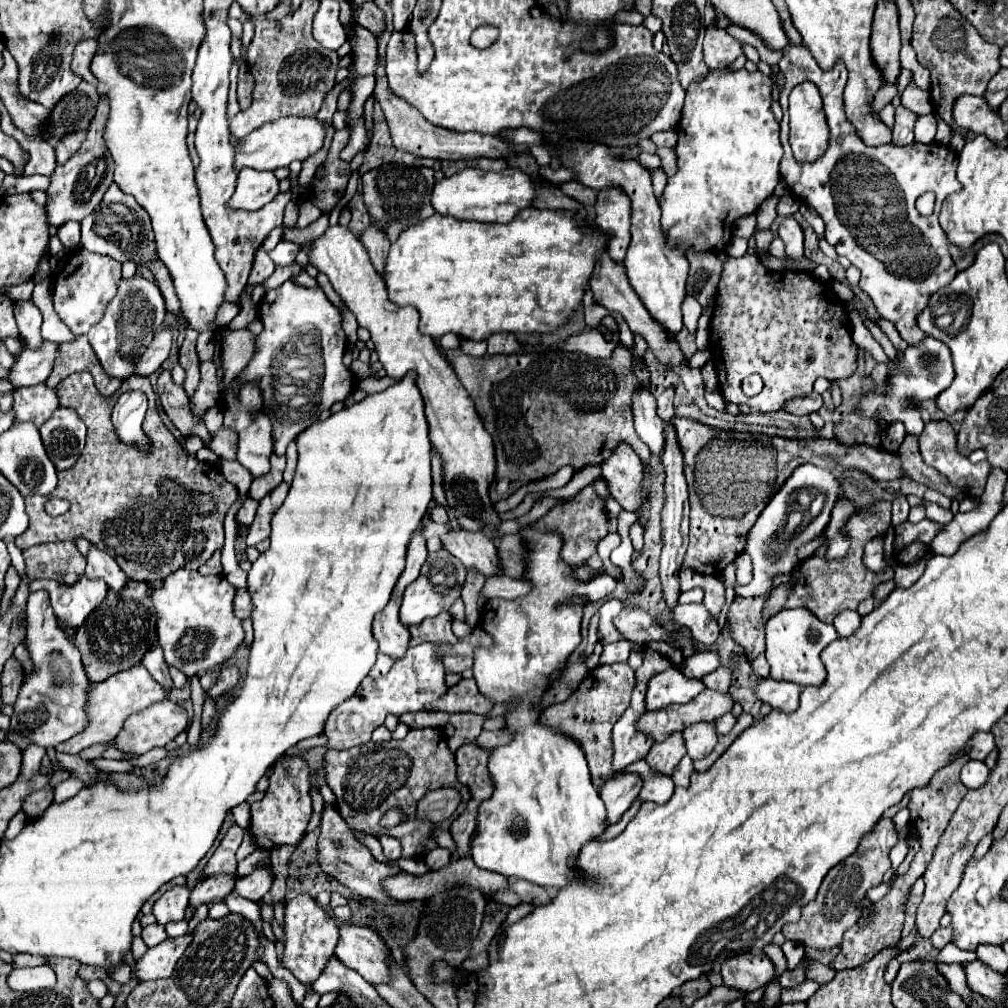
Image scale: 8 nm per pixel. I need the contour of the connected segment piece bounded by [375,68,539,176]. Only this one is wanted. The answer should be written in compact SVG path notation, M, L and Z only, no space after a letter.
M377 68L375 70L375 78L377 78L377 90L375 90L375 98L379 100L381 108L383 108L383 114L385 114L385 120L389 124L389 130L391 130L391 136L393 136L393 144L397 150L401 152L411 152L415 156L423 156L423 158L437 158L437 160L469 160L469 158L481 158L481 156L489 156L489 158L497 158L497 156L507 156L509 158L509 164L513 168L523 168L527 170L531 176L539 176L539 166L535 162L533 156L527 156L527 154L521 154L521 156L511 156L509 148L505 142L501 142L497 136L483 136L483 134L477 134L477 132L453 132L453 130L447 130L447 128L439 128L439 126L433 126L429 120L425 120L417 108L409 106L405 100L397 98L389 86L387 86L387 80L385 80L385 70L383 68Z

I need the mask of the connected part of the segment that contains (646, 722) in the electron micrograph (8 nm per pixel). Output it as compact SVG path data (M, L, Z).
M705 688L701 694L685 704L669 704L667 708L643 714L643 718L639 718L637 722L637 728L651 734L655 742L663 742L671 732L681 732L695 722L713 722L721 718L723 714L733 710L733 704L735 700L731 692Z

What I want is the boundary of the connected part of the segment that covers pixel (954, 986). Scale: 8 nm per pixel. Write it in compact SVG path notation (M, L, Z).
M939 962L939 970L941 974L945 974L945 978L949 978L949 986L953 992L957 992L961 998L965 998L965 1004L971 1004L971 988L967 986L965 980L965 970L961 964L945 964Z

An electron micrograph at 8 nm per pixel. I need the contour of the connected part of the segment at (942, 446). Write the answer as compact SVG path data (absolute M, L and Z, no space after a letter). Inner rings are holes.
M931 420L931 422L925 424L925 428L919 436L919 450L921 450L921 456L925 458L925 464L929 464L929 466L937 468L939 472L943 472L953 486L957 486L959 490L963 490L971 498L983 496L985 480L987 480L991 464L987 460L979 462L979 464L971 464L963 454L959 454L955 430L947 420Z

